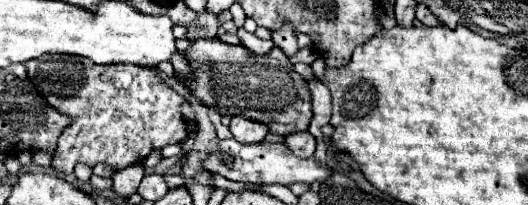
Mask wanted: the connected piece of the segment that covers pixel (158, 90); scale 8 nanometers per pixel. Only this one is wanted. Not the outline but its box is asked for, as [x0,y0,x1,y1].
[26,54,188,174]

